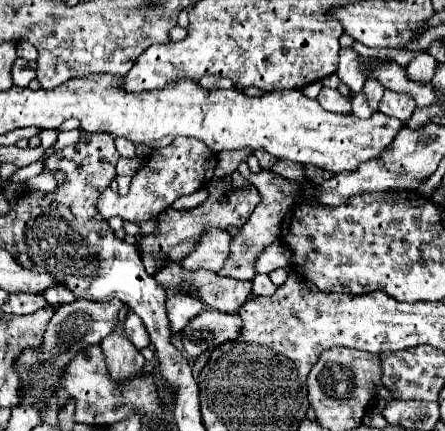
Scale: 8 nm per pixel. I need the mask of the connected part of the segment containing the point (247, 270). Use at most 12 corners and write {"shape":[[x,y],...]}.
{"shape":[[238,171],[262,193],[230,241],[220,277],[254,279],[254,259],[282,231],[292,185],[270,171]]}

